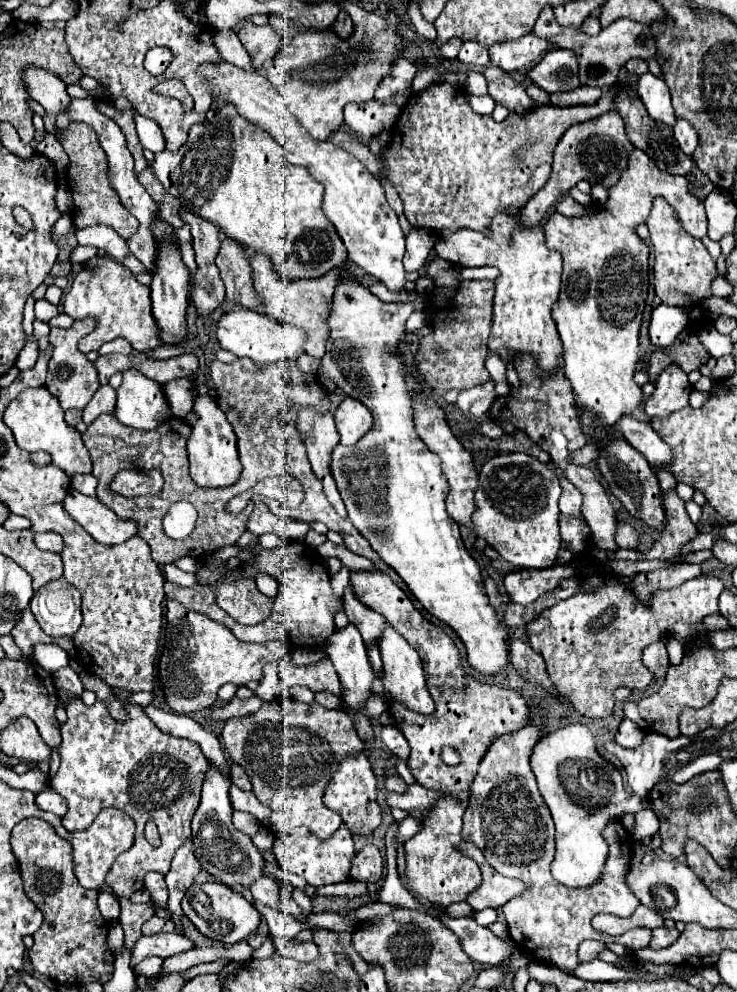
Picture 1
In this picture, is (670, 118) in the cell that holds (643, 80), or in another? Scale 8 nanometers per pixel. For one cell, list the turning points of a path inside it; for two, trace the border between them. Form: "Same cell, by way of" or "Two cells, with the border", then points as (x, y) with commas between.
Same cell, by way of (655, 93)

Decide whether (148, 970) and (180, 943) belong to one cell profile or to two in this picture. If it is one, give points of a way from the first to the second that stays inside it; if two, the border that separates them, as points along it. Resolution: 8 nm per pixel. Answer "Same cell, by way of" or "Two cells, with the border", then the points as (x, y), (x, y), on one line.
Two cells, with the border (134, 970), (136, 968), (136, 965), (138, 963), (141, 963), (145, 958), (156, 956), (162, 958), (163, 960)

